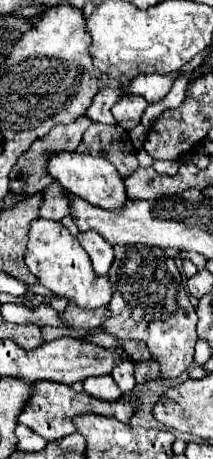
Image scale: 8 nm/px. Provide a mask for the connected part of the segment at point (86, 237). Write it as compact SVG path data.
M96 230L80 232L76 238L78 238L80 246L88 252L94 272L96 274L108 274L112 260L114 260L114 248L106 242L106 238L102 238Z

